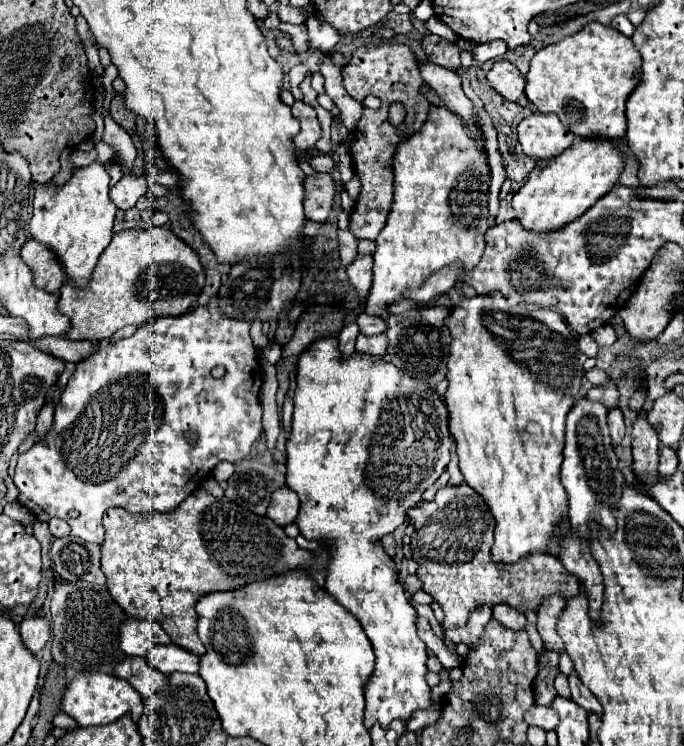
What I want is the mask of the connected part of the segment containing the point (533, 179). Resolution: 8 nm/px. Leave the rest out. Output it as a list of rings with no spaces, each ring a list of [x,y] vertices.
[[[604,136],[576,138],[572,148],[552,160],[540,160],[530,172],[528,182],[514,194],[516,218],[524,228],[534,232],[550,232],[582,216],[600,196],[604,196],[620,178],[624,160],[612,140]]]

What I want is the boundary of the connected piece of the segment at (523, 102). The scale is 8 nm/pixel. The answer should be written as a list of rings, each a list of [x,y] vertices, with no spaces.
[[[498,60],[494,62],[492,70],[488,72],[488,82],[490,86],[502,94],[506,100],[516,102],[518,106],[528,106],[528,98],[524,94],[524,78],[520,74],[520,70],[506,60]]]

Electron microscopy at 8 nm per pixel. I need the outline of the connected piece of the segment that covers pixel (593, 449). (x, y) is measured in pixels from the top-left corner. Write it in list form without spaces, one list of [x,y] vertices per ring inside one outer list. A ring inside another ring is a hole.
[[[580,398],[566,418],[566,432],[564,432],[564,462],[562,462],[562,484],[568,494],[568,514],[574,532],[580,532],[586,540],[588,538],[588,520],[596,520],[600,526],[614,532],[614,512],[616,502],[622,496],[622,488],[626,484],[620,468],[618,458],[610,442],[608,424],[606,424],[608,408],[600,402],[592,402]]]

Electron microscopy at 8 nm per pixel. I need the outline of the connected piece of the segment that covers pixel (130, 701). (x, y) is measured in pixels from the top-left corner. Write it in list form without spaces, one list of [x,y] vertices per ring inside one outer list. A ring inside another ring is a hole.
[[[88,672],[74,676],[74,680],[66,686],[62,694],[62,710],[74,718],[78,726],[104,726],[118,720],[126,712],[130,712],[138,724],[144,710],[144,698],[130,684],[124,684],[124,680],[116,680],[114,676],[102,672]]]

